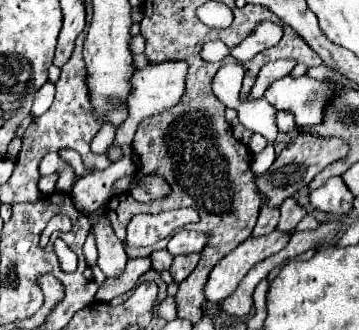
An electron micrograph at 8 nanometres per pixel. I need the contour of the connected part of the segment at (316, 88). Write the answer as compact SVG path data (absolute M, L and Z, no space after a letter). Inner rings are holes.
M284 76L274 80L264 92L264 98L280 112L292 112L296 126L318 126L324 112L336 96L334 82L314 80L310 76Z

